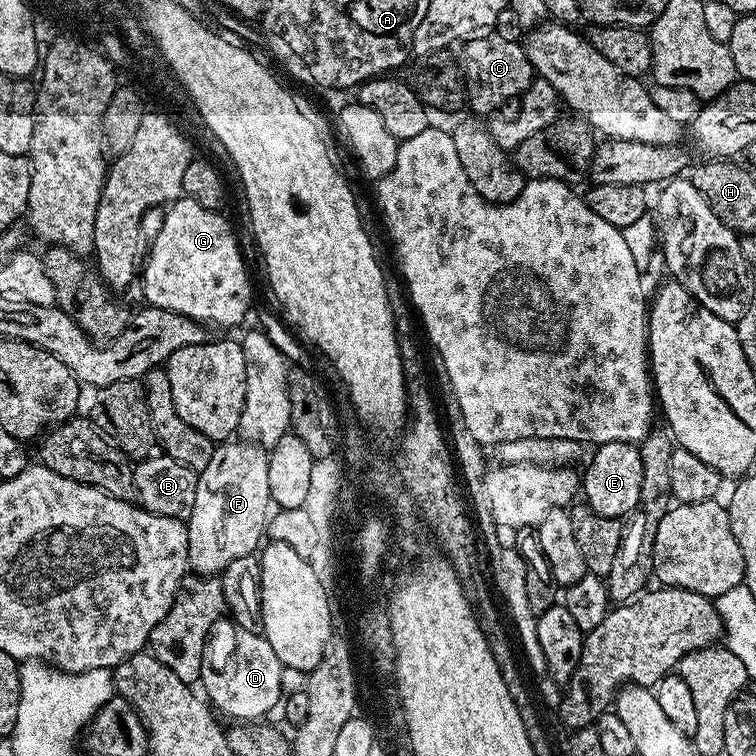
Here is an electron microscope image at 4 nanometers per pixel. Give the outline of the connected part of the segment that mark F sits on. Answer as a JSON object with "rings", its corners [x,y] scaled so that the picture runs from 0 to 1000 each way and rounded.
{"rings":[[[296,585],[287,590],[272,622],[261,628],[257,669],[246,684],[249,750],[266,762],[286,762],[296,757],[310,738],[335,734],[352,709],[357,684],[353,597],[341,587],[307,586],[312,585]]]}

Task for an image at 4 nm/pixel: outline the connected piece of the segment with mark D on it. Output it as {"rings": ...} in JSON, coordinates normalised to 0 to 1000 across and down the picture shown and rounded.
{"rings":[[[313,835],[312,853],[302,868],[292,889],[271,888],[267,894],[267,906],[275,914],[274,925],[287,943],[298,942],[312,955],[339,955],[360,935],[369,933],[373,926],[370,914],[376,910],[378,885],[370,877],[368,865],[362,865],[362,854],[349,840],[337,836]]]}

